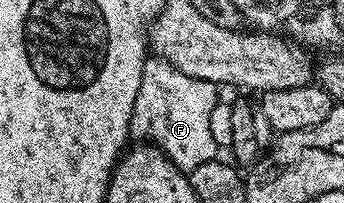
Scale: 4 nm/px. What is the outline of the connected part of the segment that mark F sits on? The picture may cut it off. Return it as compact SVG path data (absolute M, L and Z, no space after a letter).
M149 56L142 67L142 87L134 103L130 133L160 149L184 174L207 161L215 161L218 148L210 131L210 115L218 102L217 86L178 71L169 61Z

